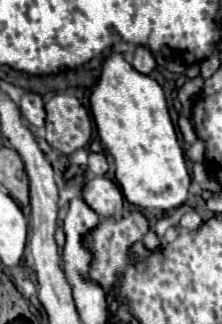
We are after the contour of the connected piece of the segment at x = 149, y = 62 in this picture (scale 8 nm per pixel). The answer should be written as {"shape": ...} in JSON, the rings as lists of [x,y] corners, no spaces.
{"shape":[[[137,45],[135,53],[133,53],[133,67],[137,71],[141,71],[141,73],[151,73],[155,69],[155,57],[153,57],[153,53],[147,47]]]}

